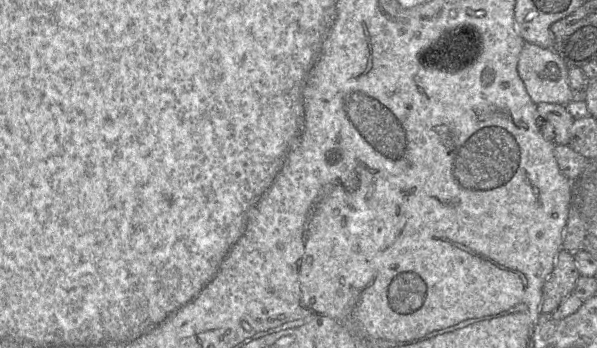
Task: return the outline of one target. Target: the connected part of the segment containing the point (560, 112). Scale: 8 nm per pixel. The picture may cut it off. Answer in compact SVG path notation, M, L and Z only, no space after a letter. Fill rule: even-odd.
M540 103L536 105L536 110L542 136L546 139L546 128L542 128L540 122L546 122L554 129L554 144L568 145L574 118L567 112L565 106L554 103Z

